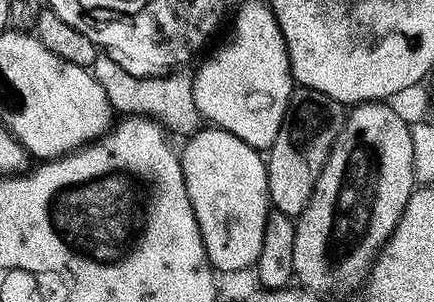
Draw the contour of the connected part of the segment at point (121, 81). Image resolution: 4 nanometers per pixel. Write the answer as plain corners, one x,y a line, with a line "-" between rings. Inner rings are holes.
104,52
98,53
91,67
93,79
101,85
103,92
107,92
107,100
118,115
151,118
173,136
195,134
203,122
195,104
193,74
184,74
185,72
184,69
178,68
154,78
131,76
131,72
119,68
119,64
115,64
115,60
111,60

